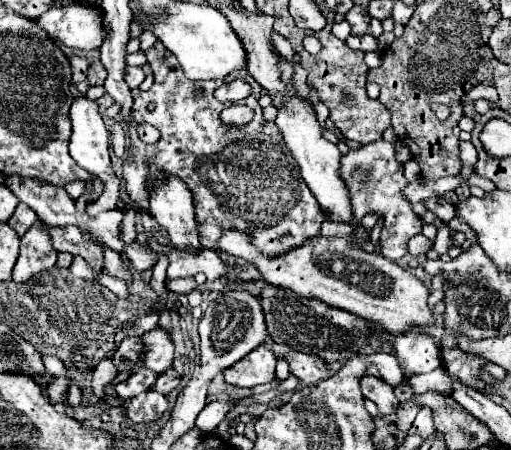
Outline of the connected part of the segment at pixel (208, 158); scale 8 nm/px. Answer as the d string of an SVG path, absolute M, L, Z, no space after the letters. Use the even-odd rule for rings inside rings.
M156 42L150 50L146 50L146 58L148 64L154 72L154 84L148 92L142 90L132 90L132 122L128 126L128 136L130 136L130 154L134 154L138 160L142 160L150 172L124 172L122 178L126 182L126 192L132 198L132 202L126 208L122 226L120 226L120 238L128 244L134 242L134 214L136 212L150 212L148 208L148 180L156 180L158 174L172 174L176 178L180 178L182 182L186 182L186 186L190 188L192 196L194 196L194 212L196 212L196 222L200 228L200 242L204 248L210 248L214 252L218 252L220 260L228 266L228 274L224 276L228 282L256 282L262 278L262 274L258 272L258 268L242 258L230 256L224 250L218 248L218 240L222 236L222 230L226 228L234 228L240 232L250 234L252 244L266 256L266 258L274 258L274 256L282 256L298 246L302 246L306 240L314 238L320 234L320 224L326 220L320 214L320 206L318 202L314 202L314 194L310 194L310 188L306 186L306 182L302 182L302 176L298 174L298 162L294 160L294 156L290 154L282 132L278 126L274 126L274 122L266 122L262 118L262 108L258 104L262 86L248 74L246 69L233 71L233 78L243 78L252 86L252 96L246 100L240 100L238 104L248 104L250 108L254 108L254 120L244 124L244 126L230 126L224 124L220 120L220 112L228 106L226 102L218 102L214 98L214 90L220 86L220 82L216 80L190 82L184 74L182 68L178 66L178 60L160 44ZM202 90L202 96L196 98L194 92ZM148 102L154 102L156 108L148 110ZM140 122L150 122L152 126L156 126L160 130L160 140L156 144L146 146L138 134L136 134L136 126Z

